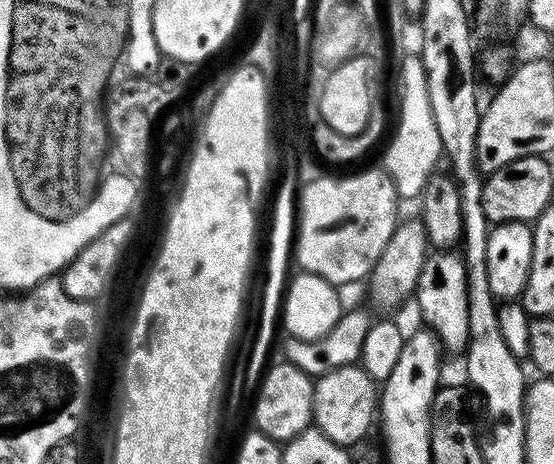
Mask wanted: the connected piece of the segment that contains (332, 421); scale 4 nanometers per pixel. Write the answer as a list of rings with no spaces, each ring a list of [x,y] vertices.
[[[358,363],[342,364],[324,373],[314,381],[313,410],[314,427],[320,428],[325,438],[344,446],[352,446],[374,425],[377,420],[380,389],[377,382]]]

